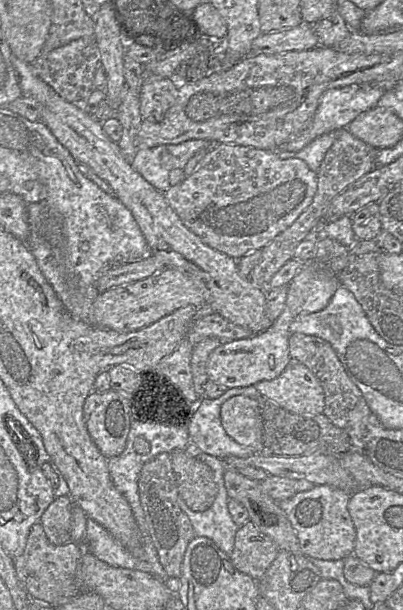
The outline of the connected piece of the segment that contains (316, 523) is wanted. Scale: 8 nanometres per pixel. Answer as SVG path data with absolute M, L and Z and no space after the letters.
M315 485L309 491L296 493L292 498L279 502L280 508L284 511L295 530L302 553L311 560L340 560L353 554L356 531L348 511L350 493L329 485Z

